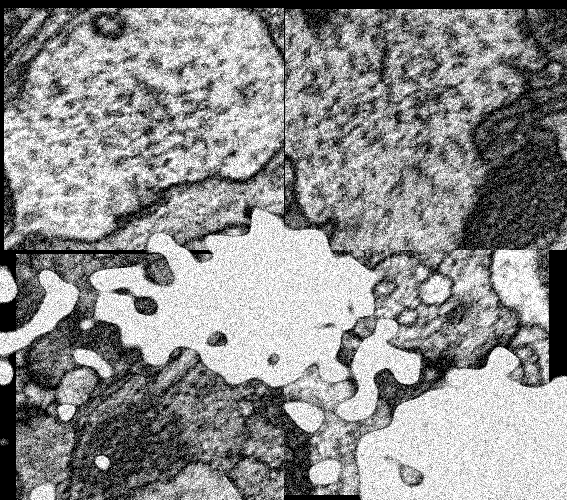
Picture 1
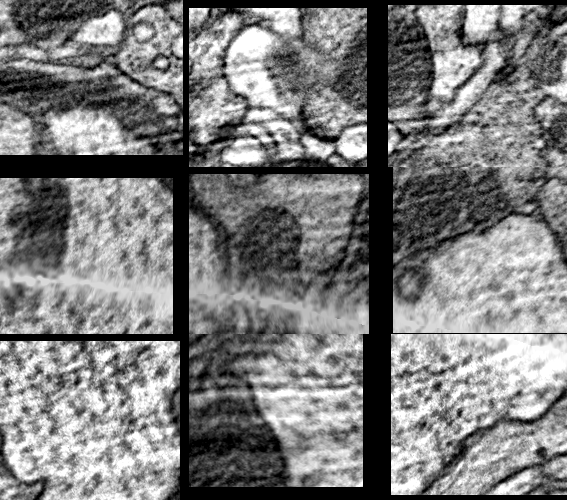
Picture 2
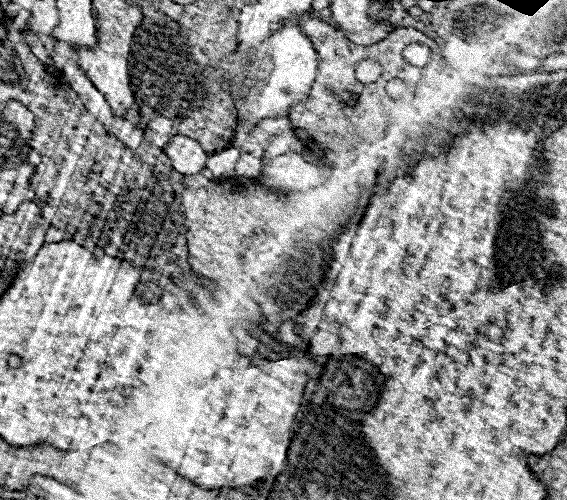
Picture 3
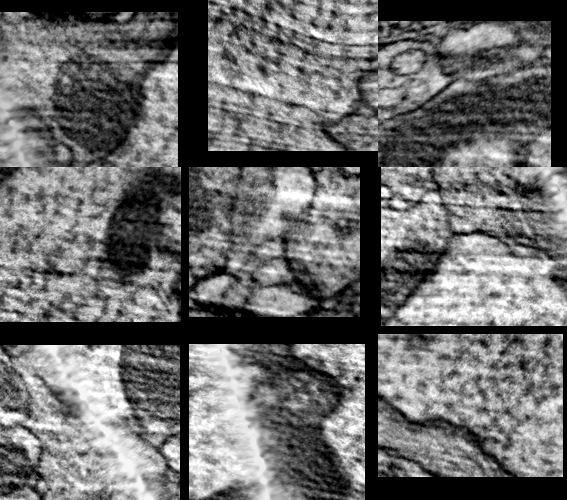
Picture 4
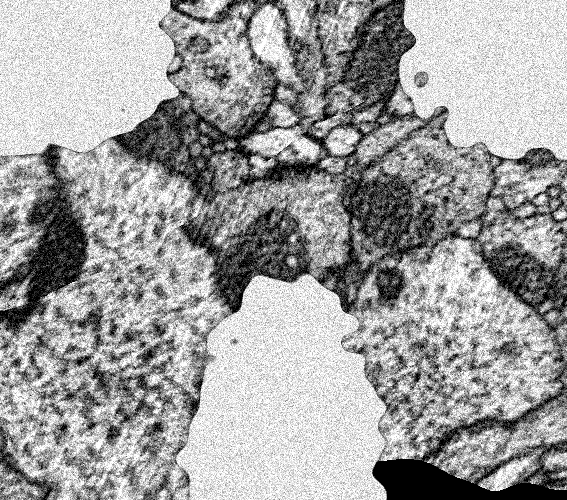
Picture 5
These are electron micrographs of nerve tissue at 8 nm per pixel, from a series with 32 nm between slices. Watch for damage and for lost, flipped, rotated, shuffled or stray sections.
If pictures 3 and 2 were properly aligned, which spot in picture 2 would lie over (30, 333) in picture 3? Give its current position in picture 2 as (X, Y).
(536, 314)

